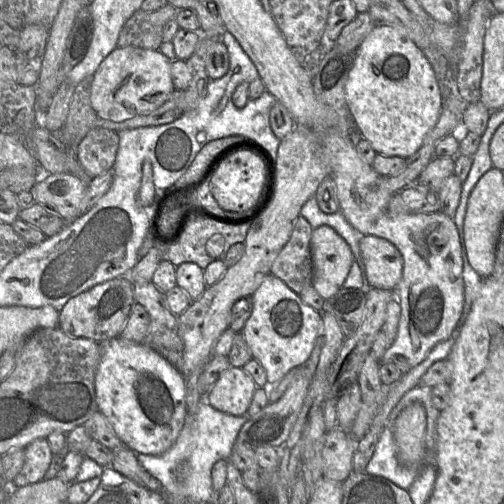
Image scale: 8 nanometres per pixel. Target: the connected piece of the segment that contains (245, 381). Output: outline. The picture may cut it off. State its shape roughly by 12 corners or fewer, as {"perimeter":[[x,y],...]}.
{"perimeter":[[229,367],[206,395],[216,410],[247,414],[257,388]]}

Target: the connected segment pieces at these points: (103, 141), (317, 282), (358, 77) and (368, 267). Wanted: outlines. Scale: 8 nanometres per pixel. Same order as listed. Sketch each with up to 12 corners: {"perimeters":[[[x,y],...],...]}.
{"perimeters":[[[96,127],[76,148],[92,177],[113,168],[119,132]],[[327,225],[313,230],[312,286],[326,300],[354,262],[346,240]],[[377,23],[345,93],[377,154],[413,156],[443,108],[428,59]],[[363,235],[370,287],[395,291],[403,256],[385,238]]]}

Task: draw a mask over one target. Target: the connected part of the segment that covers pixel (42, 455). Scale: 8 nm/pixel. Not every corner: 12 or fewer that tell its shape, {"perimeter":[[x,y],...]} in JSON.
{"perimeter":[[47,438],[24,448],[18,488],[43,480],[53,457]]}

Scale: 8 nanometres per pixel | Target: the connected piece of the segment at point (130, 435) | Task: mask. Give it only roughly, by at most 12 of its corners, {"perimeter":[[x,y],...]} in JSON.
{"perimeter":[[98,343],[98,410],[135,453],[165,453],[185,377],[144,343]]}

